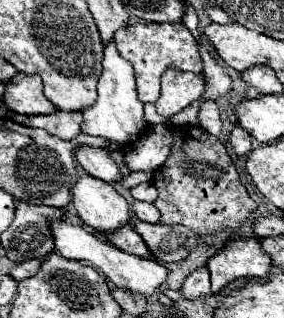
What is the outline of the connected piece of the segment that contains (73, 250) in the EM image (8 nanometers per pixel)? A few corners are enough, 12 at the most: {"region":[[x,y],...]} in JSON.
{"region":[[51,221],[55,251],[87,261],[113,285],[153,295],[169,269],[85,227]]}

